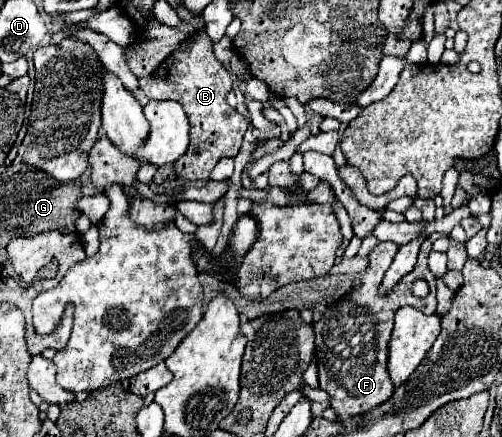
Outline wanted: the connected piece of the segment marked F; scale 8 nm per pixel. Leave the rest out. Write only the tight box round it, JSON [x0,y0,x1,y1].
[314,238,436,420]

